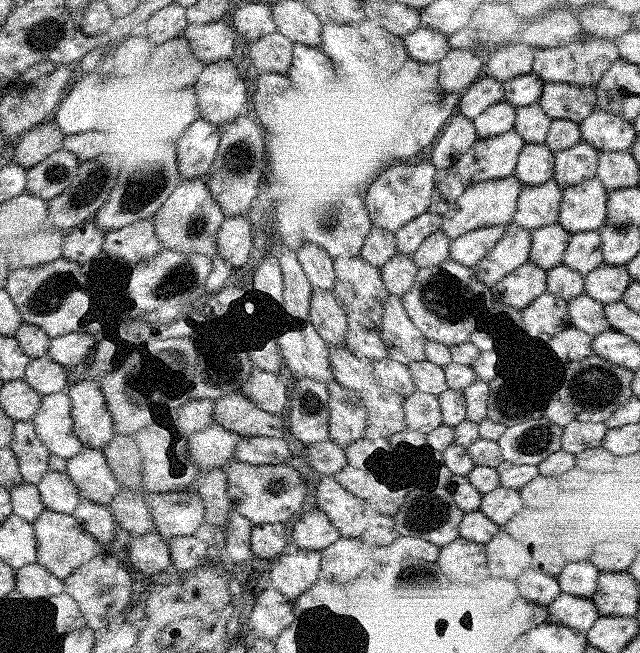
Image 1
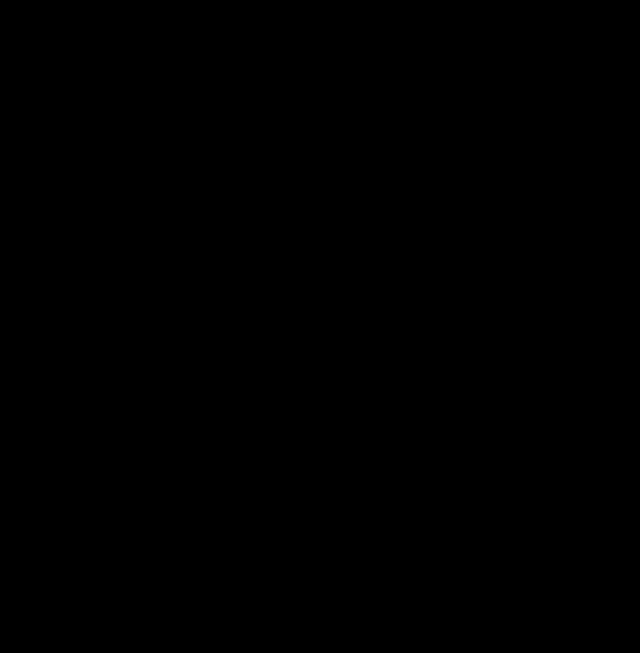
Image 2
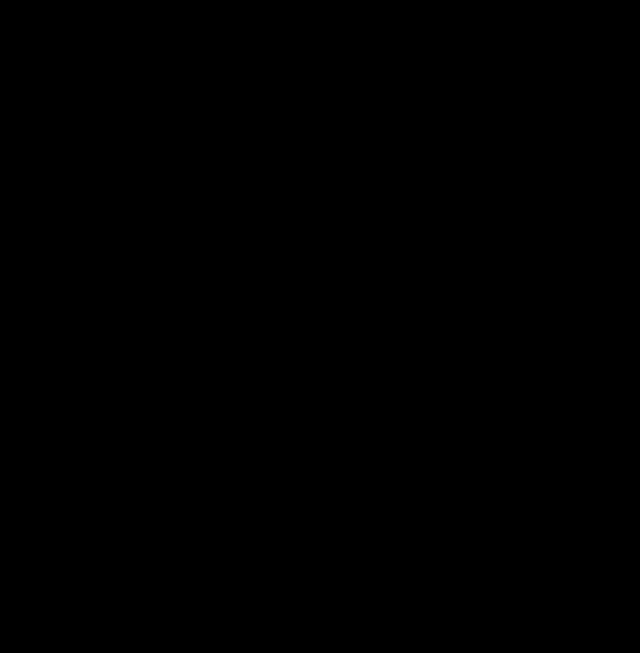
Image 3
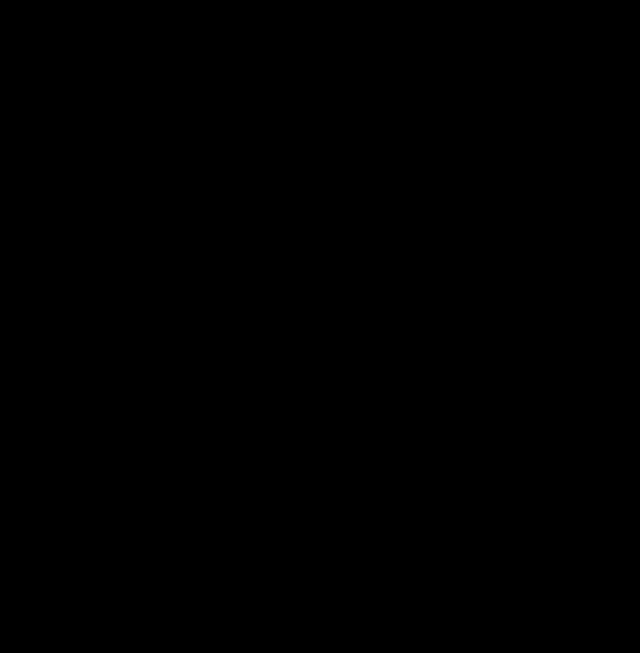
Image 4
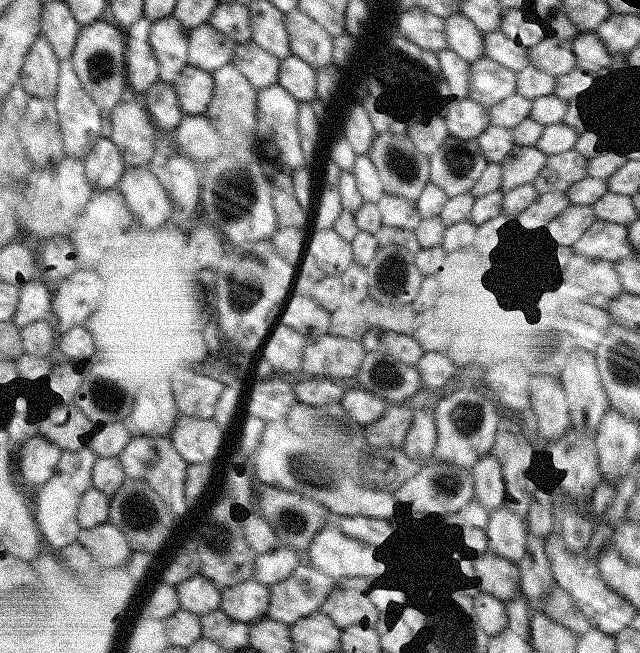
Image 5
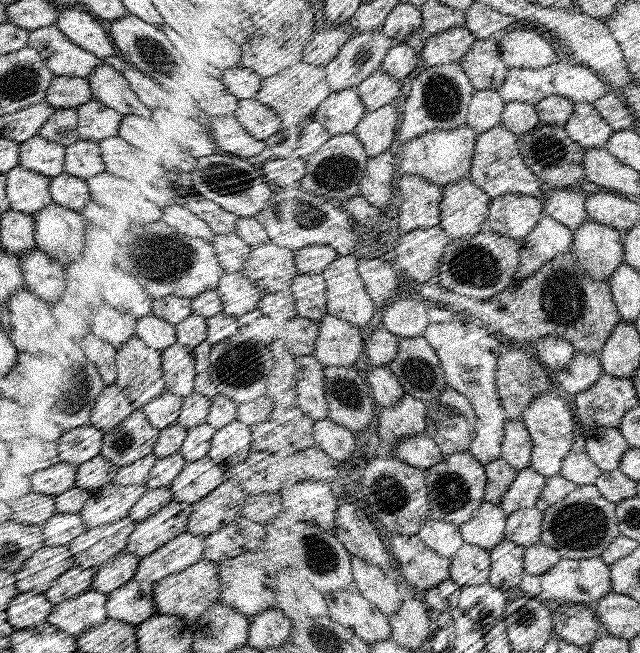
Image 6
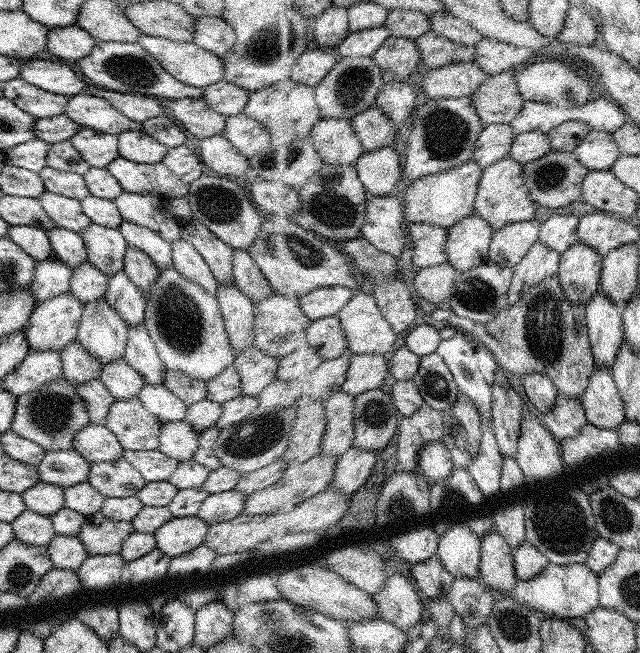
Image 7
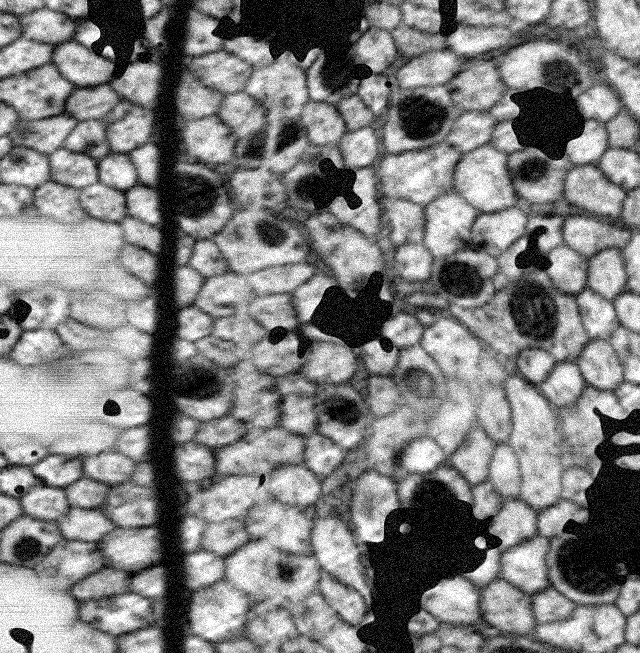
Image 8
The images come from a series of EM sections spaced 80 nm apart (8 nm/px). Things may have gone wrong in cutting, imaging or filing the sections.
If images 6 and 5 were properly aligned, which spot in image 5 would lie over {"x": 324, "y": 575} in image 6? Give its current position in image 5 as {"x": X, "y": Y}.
{"x": 559, "y": 345}

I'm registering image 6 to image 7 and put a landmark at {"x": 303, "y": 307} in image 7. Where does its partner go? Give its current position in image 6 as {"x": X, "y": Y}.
{"x": 295, "y": 259}

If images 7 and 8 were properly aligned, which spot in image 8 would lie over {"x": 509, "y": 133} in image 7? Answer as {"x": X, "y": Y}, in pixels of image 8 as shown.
{"x": 488, "y": 120}

